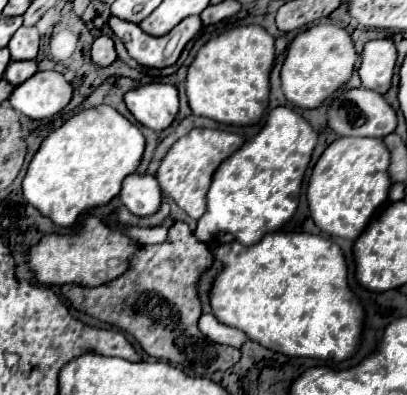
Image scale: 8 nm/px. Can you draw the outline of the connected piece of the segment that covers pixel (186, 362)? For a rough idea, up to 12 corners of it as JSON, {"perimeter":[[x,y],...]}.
{"perimeter":[[175,221],[167,241],[73,309],[133,335],[155,359],[205,377],[241,351],[203,337],[207,245]]}

